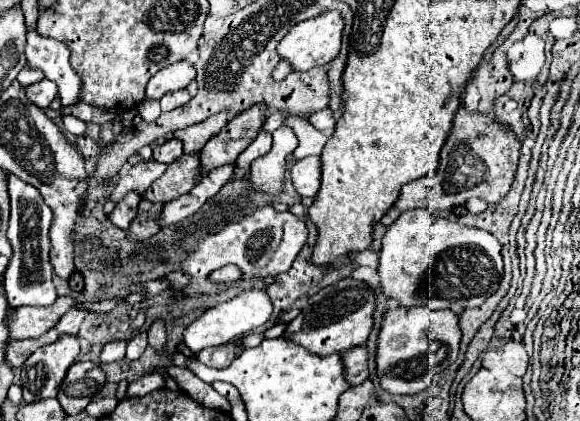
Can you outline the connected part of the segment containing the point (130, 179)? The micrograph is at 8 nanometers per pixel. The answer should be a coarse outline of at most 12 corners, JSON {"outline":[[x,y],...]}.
{"outline":[[156,160],[138,162],[124,172],[110,200],[118,204],[128,192],[144,194],[166,172]]}

